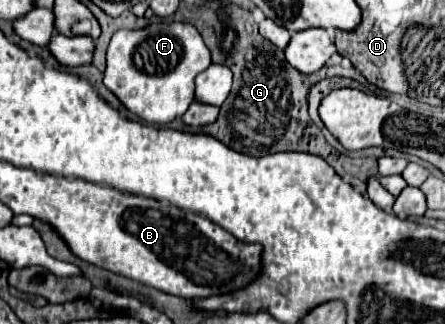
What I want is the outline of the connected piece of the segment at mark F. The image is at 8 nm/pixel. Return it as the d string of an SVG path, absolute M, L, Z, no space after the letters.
M153 16L145 28L117 30L107 54L109 66L103 84L149 124L167 124L183 116L195 100L195 76L211 64L211 54L193 24L159 16Z

